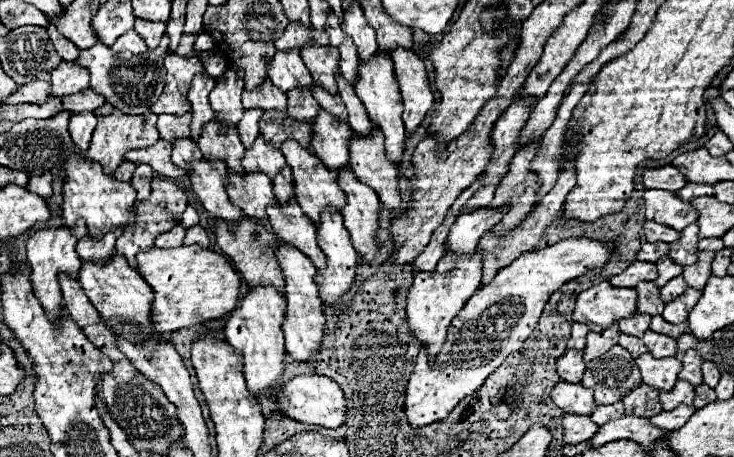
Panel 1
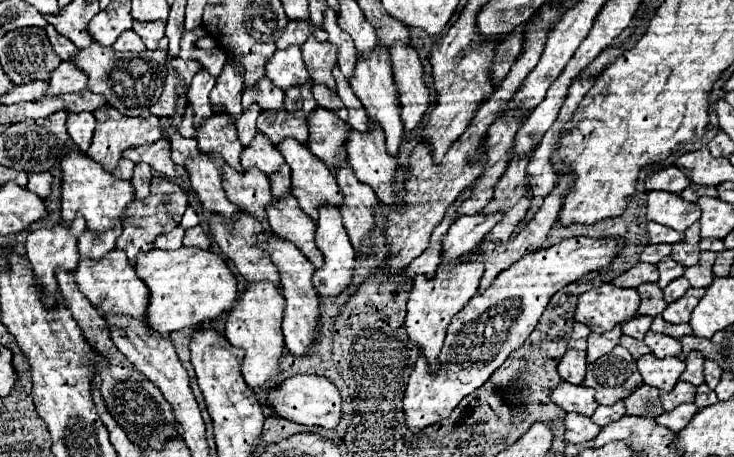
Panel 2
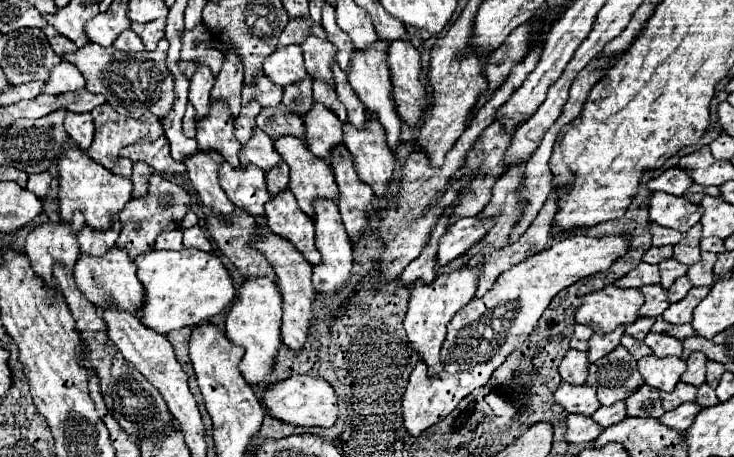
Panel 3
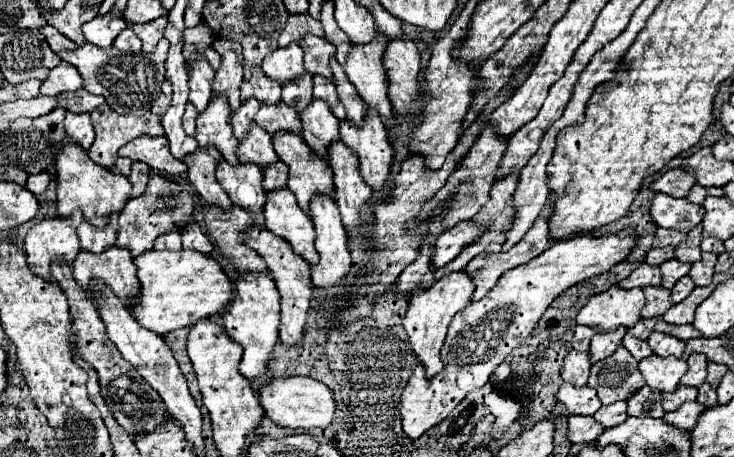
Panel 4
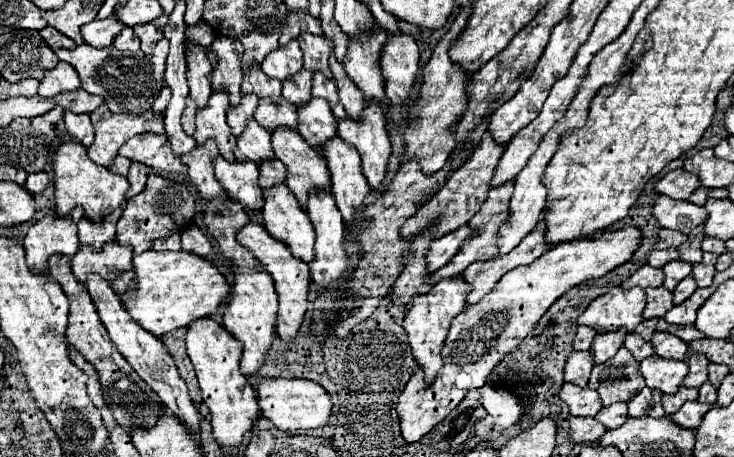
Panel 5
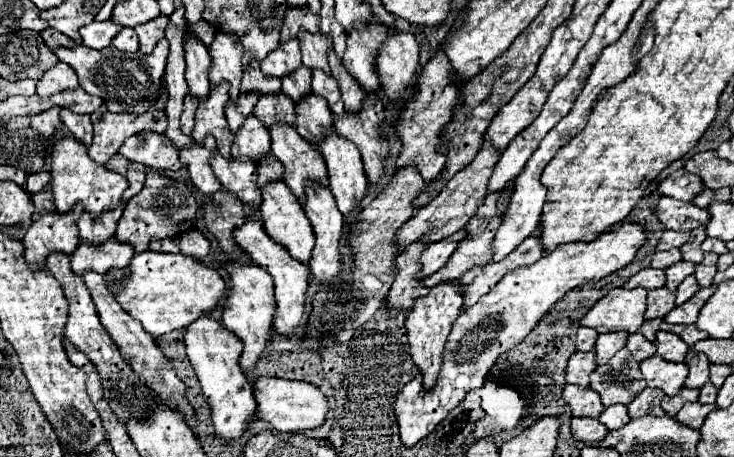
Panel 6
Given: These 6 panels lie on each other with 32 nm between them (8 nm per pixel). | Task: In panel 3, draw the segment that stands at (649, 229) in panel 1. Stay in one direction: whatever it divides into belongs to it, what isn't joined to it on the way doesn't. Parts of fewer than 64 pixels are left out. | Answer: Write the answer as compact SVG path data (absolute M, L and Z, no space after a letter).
M654 222L650 224L650 234L652 234L652 246L662 246L662 244L674 246L684 238L682 232L676 232L672 228L664 228L664 226L654 224Z

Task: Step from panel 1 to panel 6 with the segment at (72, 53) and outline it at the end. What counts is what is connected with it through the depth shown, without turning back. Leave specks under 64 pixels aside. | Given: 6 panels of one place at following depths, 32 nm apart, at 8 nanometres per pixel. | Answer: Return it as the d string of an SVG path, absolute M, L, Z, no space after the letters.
M54 28L42 30L40 36L42 36L42 40L46 42L46 46L52 48L52 50L56 50L56 48L60 48L60 46L64 46L64 48L74 48L74 46L76 46L76 42L74 42L72 38L64 36L62 32L56 32Z

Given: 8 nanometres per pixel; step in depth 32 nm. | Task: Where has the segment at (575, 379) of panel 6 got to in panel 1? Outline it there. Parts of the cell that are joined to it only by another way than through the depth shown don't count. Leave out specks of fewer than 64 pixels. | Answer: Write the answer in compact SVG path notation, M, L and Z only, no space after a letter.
M566 350L558 360L556 360L556 372L562 380L566 382L580 382L584 374L584 362L582 362L582 352L580 350Z

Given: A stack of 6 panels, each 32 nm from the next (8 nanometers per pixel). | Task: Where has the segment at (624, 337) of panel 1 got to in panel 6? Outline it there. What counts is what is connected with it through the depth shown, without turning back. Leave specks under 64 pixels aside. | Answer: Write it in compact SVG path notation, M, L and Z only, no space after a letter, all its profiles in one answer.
M630 334L626 348L632 352L632 356L634 356L638 362L642 362L642 360L650 358L652 354L656 354L656 346L654 346L652 342L648 342L642 334Z

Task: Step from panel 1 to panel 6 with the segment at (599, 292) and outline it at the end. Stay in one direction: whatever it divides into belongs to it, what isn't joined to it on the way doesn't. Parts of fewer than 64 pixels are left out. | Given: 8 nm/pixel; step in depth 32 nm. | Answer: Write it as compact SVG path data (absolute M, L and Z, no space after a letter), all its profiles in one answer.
M614 288L600 298L580 320L580 326L596 328L598 332L626 330L636 332L644 322L646 290L644 288Z

